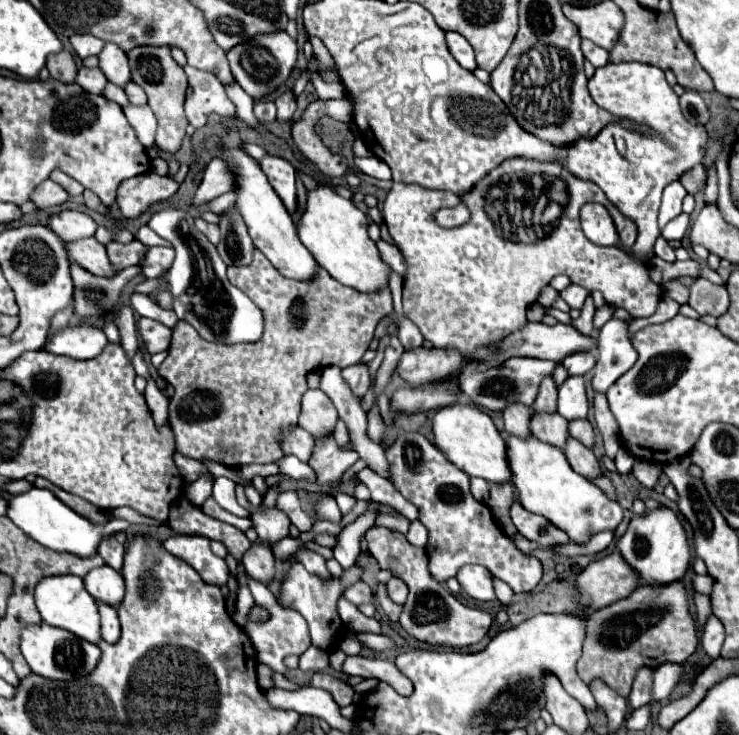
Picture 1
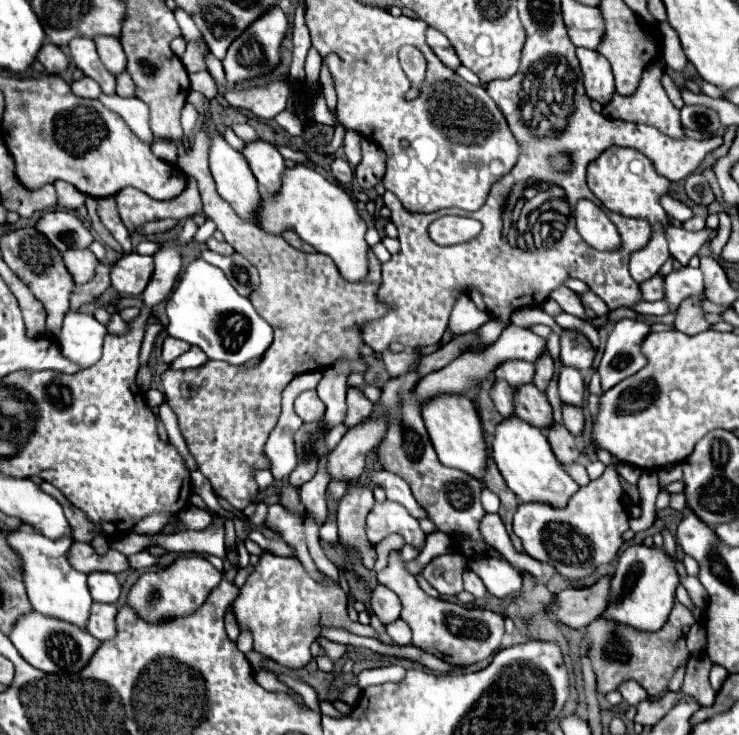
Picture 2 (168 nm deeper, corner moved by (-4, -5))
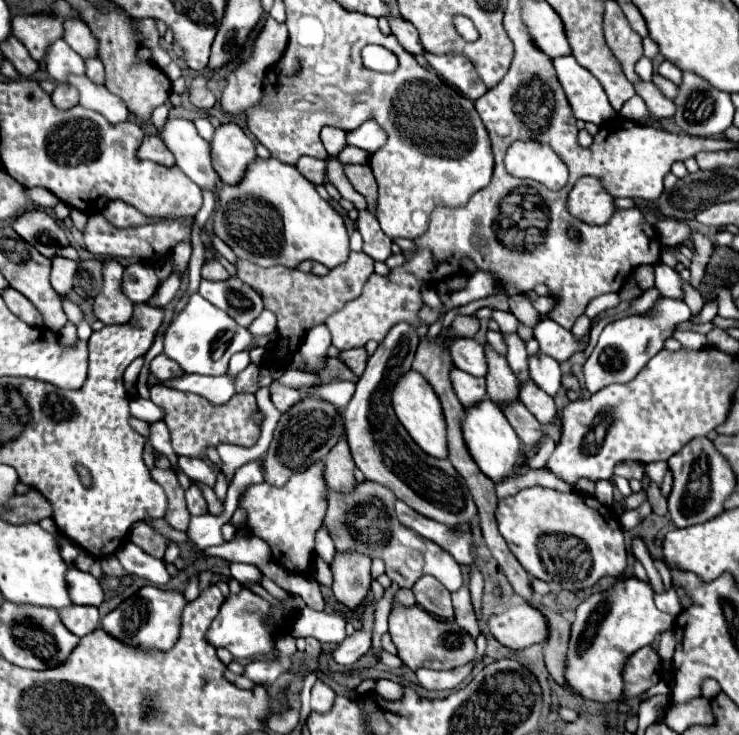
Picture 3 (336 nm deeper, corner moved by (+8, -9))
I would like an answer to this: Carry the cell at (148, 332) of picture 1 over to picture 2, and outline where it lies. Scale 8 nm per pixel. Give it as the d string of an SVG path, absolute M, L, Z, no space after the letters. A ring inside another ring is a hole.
M166 336L164 344L162 344L162 360L166 364L170 364L176 356L180 356L182 352L186 352L190 348L190 344L184 344L182 340L172 340L172 336Z

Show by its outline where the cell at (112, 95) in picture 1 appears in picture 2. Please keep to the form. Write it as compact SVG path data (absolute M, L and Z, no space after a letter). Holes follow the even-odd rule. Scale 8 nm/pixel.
M90 38L70 40L70 58L88 78L94 78L102 86L104 94L116 92L116 78L100 62L98 52L96 52L96 44Z

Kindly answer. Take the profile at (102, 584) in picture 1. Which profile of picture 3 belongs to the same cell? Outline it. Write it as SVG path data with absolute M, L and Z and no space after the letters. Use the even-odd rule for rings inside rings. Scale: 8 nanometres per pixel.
M78 568L68 570L68 594L72 596L72 602L78 606L100 606L104 600L104 592L100 582Z

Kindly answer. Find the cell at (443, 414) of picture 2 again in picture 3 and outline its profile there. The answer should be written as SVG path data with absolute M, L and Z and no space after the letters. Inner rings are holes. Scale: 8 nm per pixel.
M414 370L402 376L396 386L392 386L392 406L400 420L400 424L408 430L412 440L430 456L434 458L448 458L448 446L446 446L446 422L442 414L442 406L438 396L434 394L432 386Z

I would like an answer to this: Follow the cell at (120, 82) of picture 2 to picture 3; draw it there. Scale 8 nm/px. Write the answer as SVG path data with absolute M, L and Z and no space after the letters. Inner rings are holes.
M98 58L86 60L86 76L96 84L104 84L104 66Z

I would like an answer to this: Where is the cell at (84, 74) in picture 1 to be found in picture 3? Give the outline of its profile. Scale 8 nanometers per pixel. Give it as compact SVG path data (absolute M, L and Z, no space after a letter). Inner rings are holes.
M58 84L54 92L50 94L50 98L52 98L52 104L60 110L68 110L78 104L78 92L76 88L70 88L68 84Z

